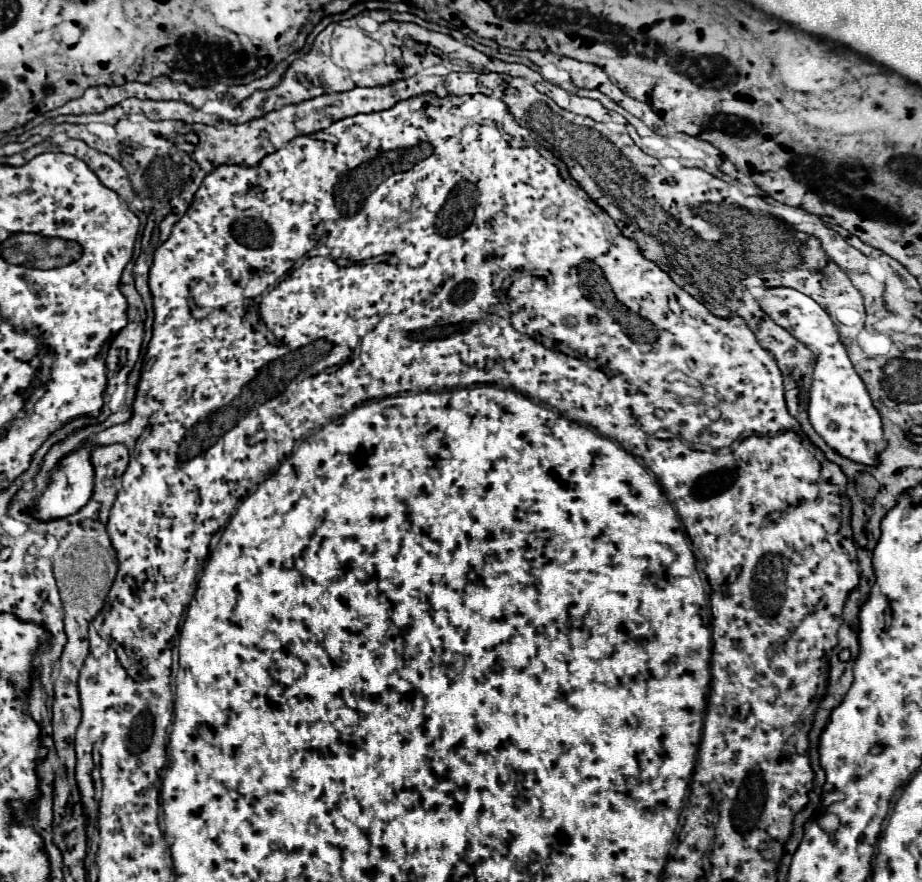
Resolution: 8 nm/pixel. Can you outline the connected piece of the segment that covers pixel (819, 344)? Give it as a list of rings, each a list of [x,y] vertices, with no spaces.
[[[767,288],[759,304],[763,312],[767,312],[779,326],[789,330],[817,356],[809,394],[809,420],[815,432],[841,456],[863,466],[879,464],[879,454],[887,448],[883,422],[861,376],[847,356],[847,350],[829,314],[815,300],[793,288]]]

